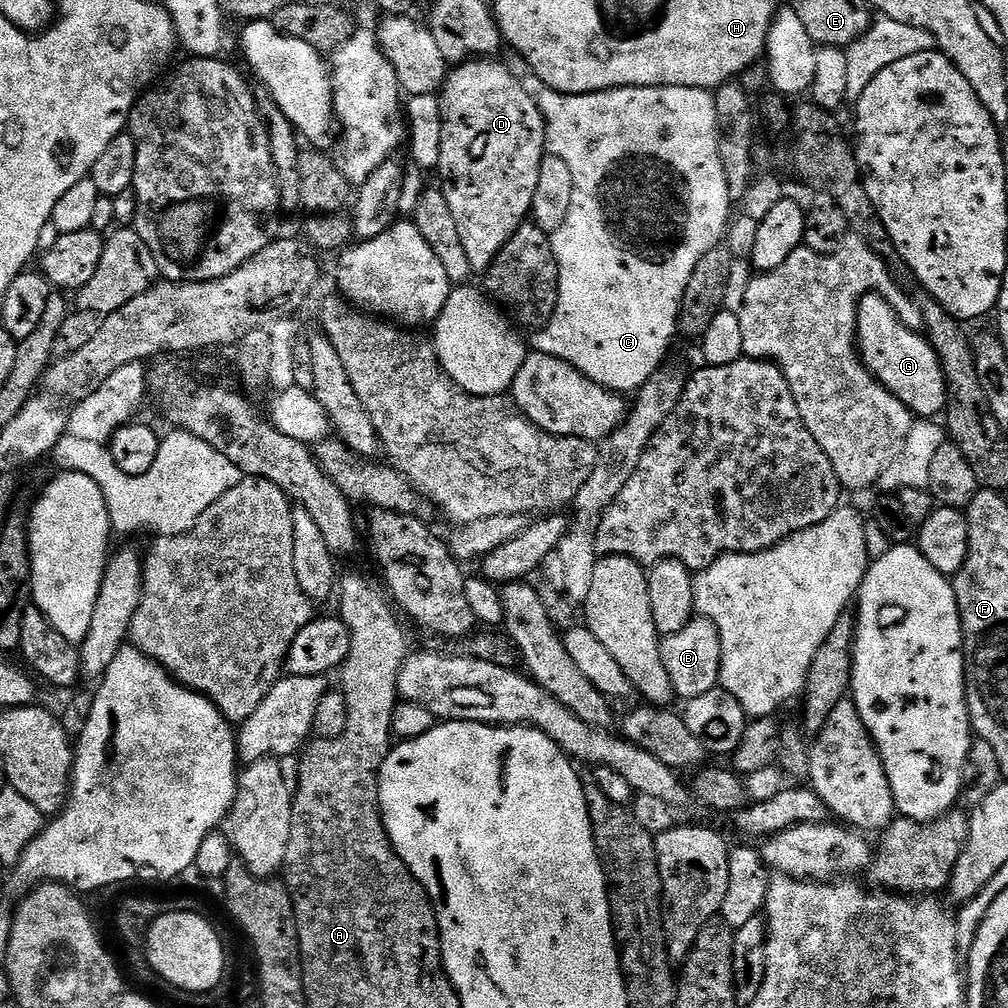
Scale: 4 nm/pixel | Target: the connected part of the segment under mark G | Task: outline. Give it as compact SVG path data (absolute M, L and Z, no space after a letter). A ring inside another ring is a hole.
M869 294L860 299L856 315L856 338L860 358L870 370L870 374L879 384L886 386L886 390L890 390L890 394L894 394L898 402L902 402L909 408L913 417L936 418L939 417L939 412L941 415L945 411L948 402L948 386L944 383L940 360L934 354L927 339L919 331L907 328L896 317L896 311L882 297Z

